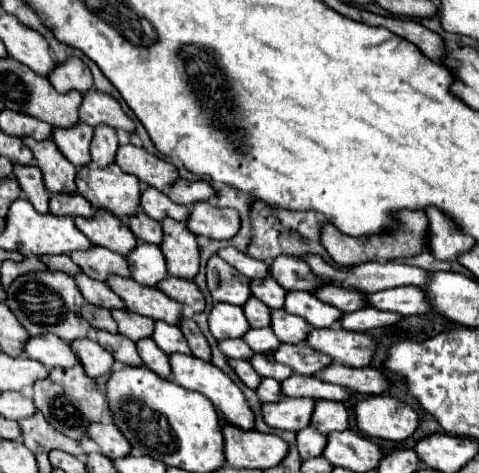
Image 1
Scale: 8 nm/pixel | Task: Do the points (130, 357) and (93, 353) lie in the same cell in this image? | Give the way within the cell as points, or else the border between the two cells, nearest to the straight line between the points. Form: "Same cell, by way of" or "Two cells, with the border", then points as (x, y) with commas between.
Two cells, with the border (93, 337), (100, 345), (102, 345), (102, 347), (104, 347), (104, 349), (106, 349), (106, 351), (109, 351), (114, 356), (116, 365)

